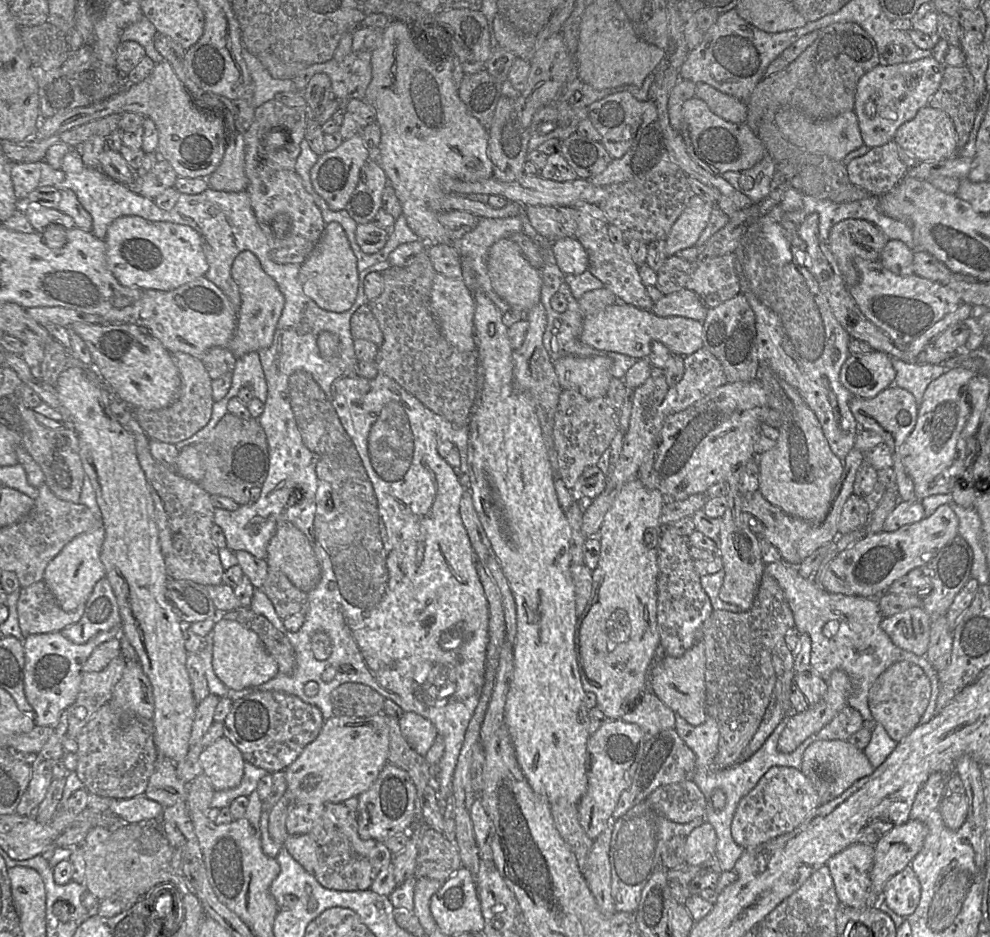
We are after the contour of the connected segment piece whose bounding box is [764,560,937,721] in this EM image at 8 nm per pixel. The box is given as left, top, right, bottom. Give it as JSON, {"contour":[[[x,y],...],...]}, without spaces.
{"contour":[[[784,561],[766,564],[764,573],[774,577],[783,590],[784,596],[790,606],[795,621],[795,629],[799,634],[808,634],[811,639],[810,664],[815,672],[826,682],[834,670],[843,670],[853,684],[853,693],[848,699],[848,706],[858,710],[864,721],[873,720],[868,703],[868,693],[876,679],[892,664],[899,661],[907,661],[923,669],[930,677],[937,675],[926,656],[916,654],[897,647],[888,634],[880,627],[883,616],[880,612],[877,598],[866,598],[861,596],[847,596],[834,594],[824,590],[817,581],[802,577],[797,566],[791,566]]]}

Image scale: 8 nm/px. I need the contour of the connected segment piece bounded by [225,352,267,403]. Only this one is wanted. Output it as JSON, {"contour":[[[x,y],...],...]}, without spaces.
{"contour":[[[250,352],[236,359],[231,386],[225,401],[236,397],[243,386],[250,386],[255,398],[263,403],[266,401],[267,383],[258,352]]]}

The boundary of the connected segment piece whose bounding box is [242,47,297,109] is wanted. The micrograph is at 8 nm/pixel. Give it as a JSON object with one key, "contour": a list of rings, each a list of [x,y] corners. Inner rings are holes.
{"contour":[[[245,47],[242,49],[242,57],[255,87],[253,96],[254,109],[269,100],[275,99],[278,93],[297,90],[292,79],[272,77],[259,59]]]}

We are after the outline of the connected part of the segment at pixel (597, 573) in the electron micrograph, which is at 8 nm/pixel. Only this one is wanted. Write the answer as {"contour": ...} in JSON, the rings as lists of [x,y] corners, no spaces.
{"contour":[[[636,478],[621,489],[605,514],[598,533],[600,556],[597,567],[592,571],[592,594],[584,612],[578,617],[575,636],[582,686],[585,692],[595,694],[596,707],[610,720],[621,719],[640,703],[648,668],[660,644],[657,626],[657,552],[665,527],[660,523],[665,502],[666,499],[659,490],[646,488]]]}

